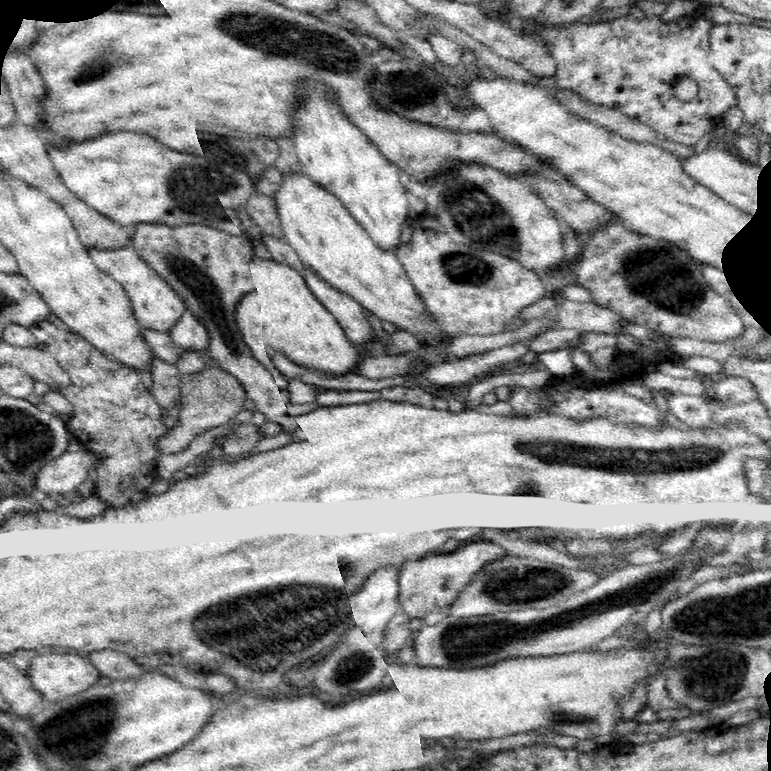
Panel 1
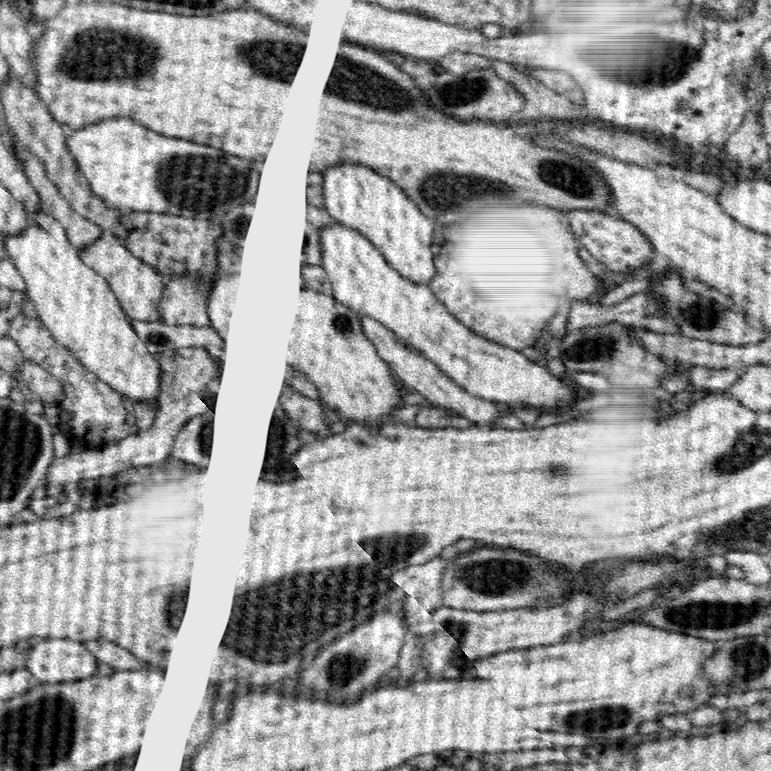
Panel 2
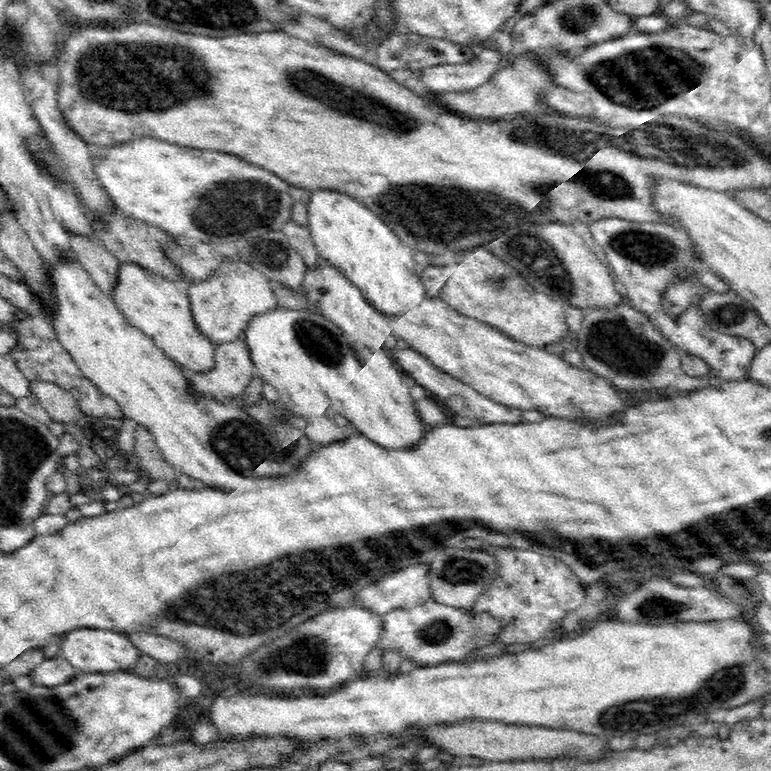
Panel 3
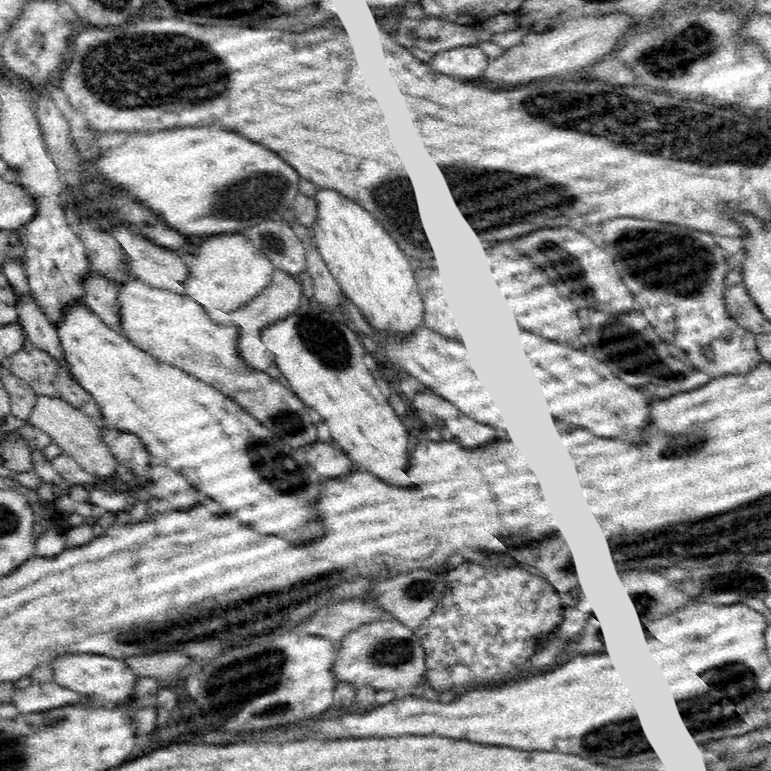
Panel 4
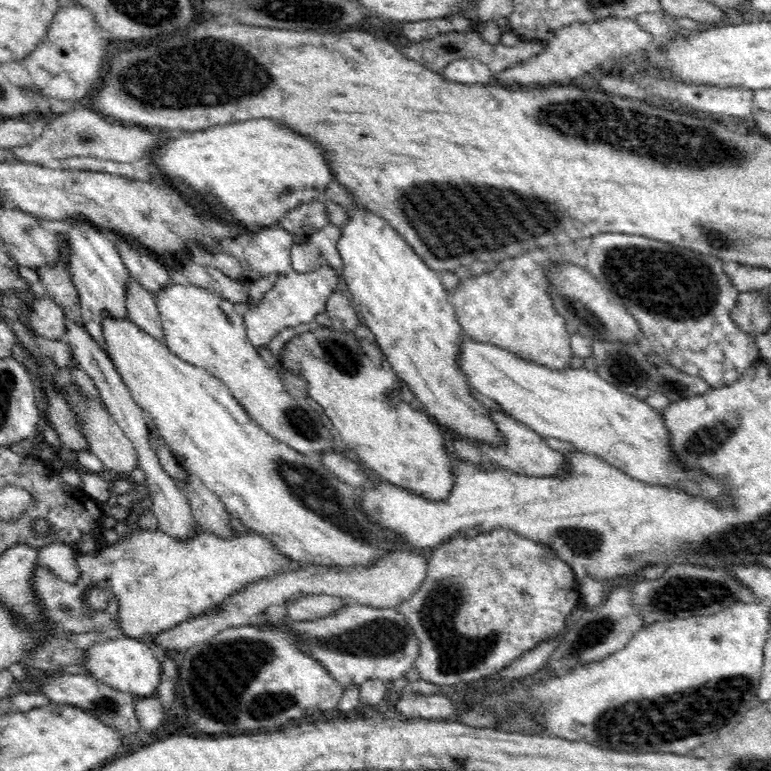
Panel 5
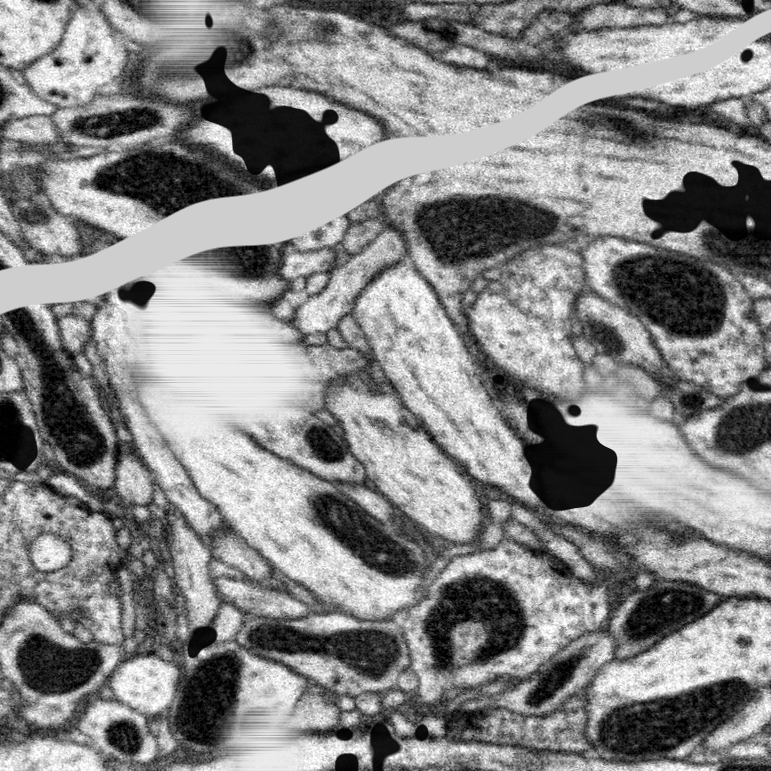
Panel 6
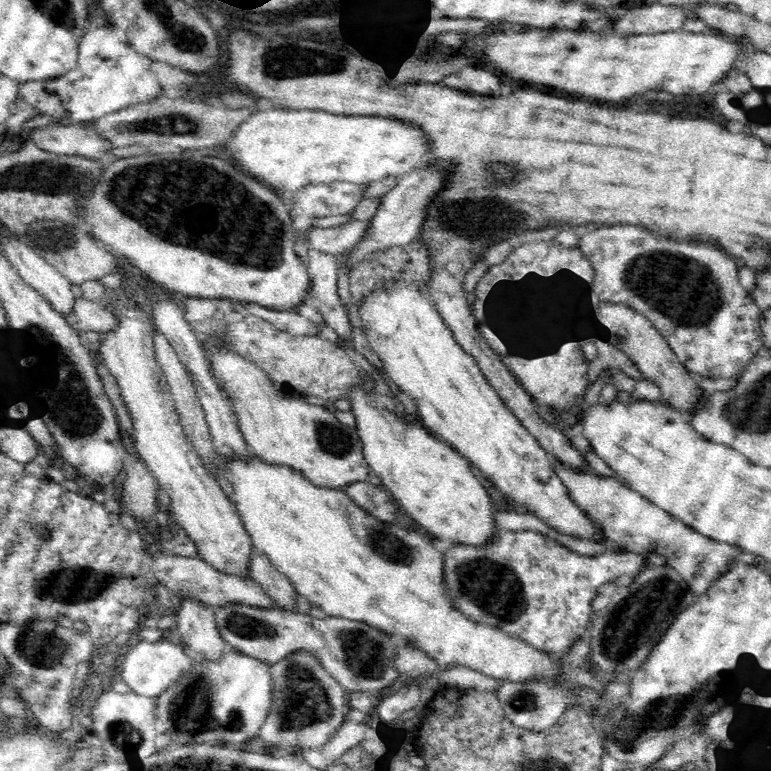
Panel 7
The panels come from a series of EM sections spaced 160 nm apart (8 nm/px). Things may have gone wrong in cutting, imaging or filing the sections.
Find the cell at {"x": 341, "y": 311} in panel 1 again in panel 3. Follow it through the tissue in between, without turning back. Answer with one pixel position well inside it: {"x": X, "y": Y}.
{"x": 481, "y": 411}

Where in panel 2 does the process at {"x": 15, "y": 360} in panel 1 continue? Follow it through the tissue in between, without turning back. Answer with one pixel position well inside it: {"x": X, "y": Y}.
{"x": 41, "y": 383}

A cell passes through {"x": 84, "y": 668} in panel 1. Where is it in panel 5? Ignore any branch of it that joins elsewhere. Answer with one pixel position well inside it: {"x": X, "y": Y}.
{"x": 127, "y": 665}

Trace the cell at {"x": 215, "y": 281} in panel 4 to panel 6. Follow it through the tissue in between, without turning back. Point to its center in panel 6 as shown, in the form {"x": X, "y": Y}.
{"x": 294, "y": 265}

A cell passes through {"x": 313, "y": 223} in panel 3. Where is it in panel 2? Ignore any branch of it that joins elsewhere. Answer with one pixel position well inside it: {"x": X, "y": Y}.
{"x": 380, "y": 210}

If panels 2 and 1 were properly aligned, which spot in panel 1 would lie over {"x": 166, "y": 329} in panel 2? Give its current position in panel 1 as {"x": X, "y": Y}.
{"x": 203, "y": 349}

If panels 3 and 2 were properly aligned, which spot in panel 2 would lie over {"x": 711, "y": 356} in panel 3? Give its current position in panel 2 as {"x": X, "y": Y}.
{"x": 704, "y": 359}

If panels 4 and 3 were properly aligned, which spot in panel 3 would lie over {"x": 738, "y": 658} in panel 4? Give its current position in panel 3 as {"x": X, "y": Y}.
{"x": 739, "y": 662}

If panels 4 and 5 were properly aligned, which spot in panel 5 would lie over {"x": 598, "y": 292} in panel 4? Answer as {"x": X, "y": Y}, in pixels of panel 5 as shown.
{"x": 584, "y": 307}

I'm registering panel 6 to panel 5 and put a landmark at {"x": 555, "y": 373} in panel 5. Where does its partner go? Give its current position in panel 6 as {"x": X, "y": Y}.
{"x": 560, "y": 387}

